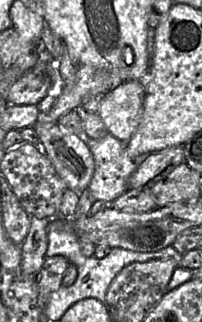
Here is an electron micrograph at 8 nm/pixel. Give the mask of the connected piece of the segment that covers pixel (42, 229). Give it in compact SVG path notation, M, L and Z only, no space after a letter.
M32 217L29 233L20 246L21 271L24 275L37 275L46 259L48 226L51 219Z

